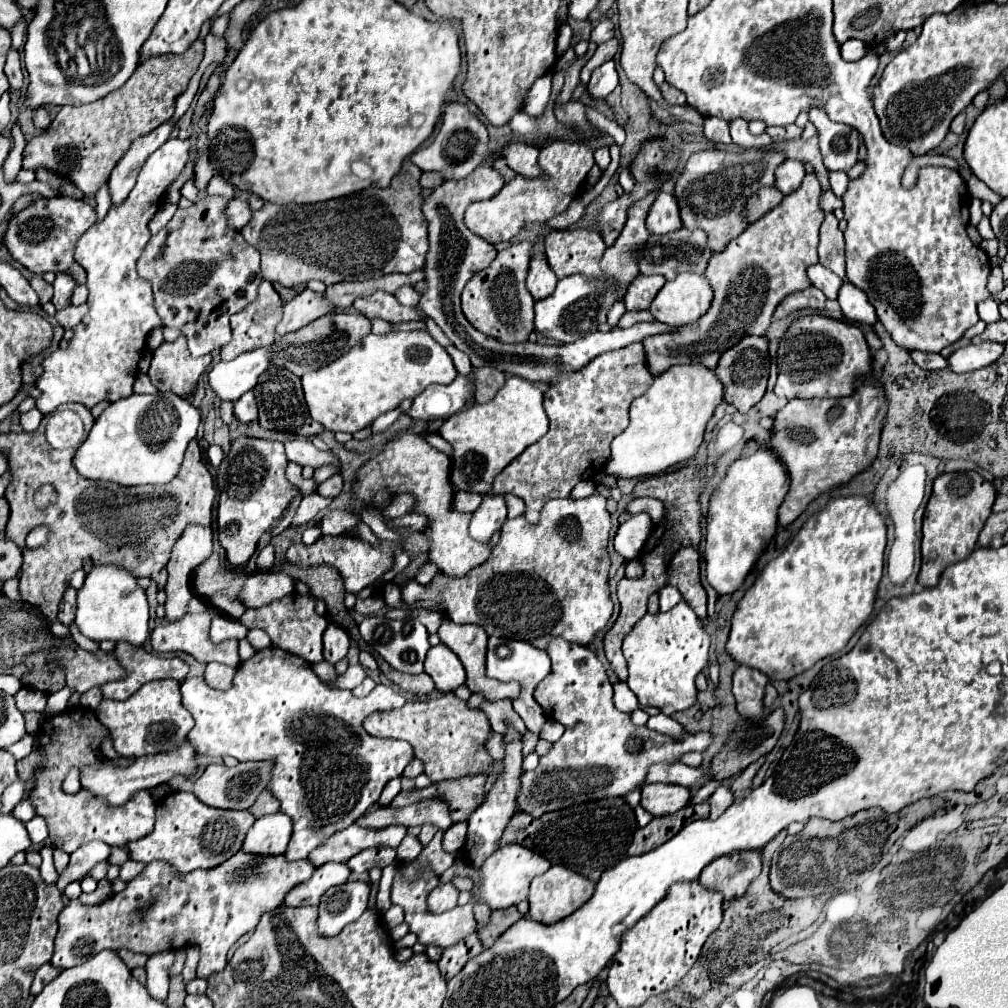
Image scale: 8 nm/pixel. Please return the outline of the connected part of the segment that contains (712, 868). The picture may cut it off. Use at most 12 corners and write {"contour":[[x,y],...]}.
{"contour":[[761,851],[715,859],[699,875],[723,901],[743,897],[761,873]]}

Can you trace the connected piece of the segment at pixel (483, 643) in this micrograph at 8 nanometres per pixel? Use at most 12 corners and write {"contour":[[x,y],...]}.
{"contour":[[443,619],[441,643],[461,659],[471,693],[489,701],[517,699],[517,685],[485,673],[483,627]]}

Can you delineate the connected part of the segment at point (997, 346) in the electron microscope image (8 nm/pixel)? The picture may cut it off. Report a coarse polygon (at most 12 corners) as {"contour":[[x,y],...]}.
{"contour":[[983,341],[951,353],[949,369],[969,373],[995,363],[1003,343]]}

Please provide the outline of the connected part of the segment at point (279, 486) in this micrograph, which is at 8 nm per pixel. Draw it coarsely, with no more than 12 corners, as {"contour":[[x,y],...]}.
{"contour":[[237,437],[217,469],[219,543],[247,563],[301,495],[283,443]]}

